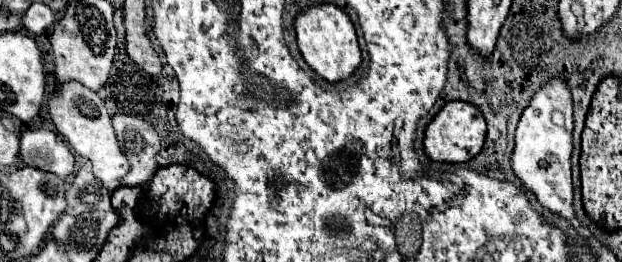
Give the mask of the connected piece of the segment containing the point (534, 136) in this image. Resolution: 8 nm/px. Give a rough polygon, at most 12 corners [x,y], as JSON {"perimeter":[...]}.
{"perimeter":[[552,79],[524,109],[512,171],[538,203],[572,211],[572,97]]}

